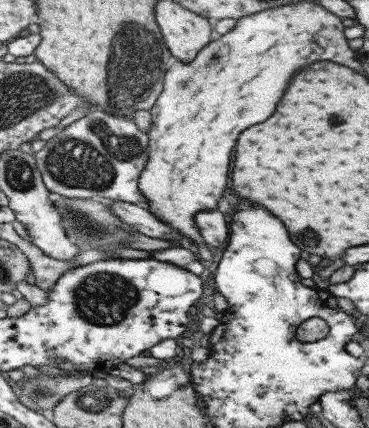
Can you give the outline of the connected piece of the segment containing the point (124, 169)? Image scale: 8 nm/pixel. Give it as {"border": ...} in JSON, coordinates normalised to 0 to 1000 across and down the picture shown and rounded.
{"border":[[[257,252],[173,301],[152,301],[152,315],[122,329],[122,346],[89,362],[100,374],[100,393],[111,402],[111,414],[119,416],[119,428],[138,449],[152,449],[182,463],[257,460],[401,481],[396,458],[374,437],[374,421],[382,418],[379,407],[401,383],[404,348],[407,318],[388,308],[360,278]]]}

